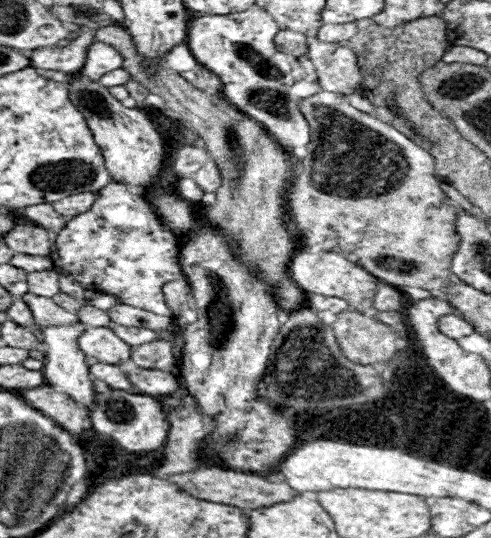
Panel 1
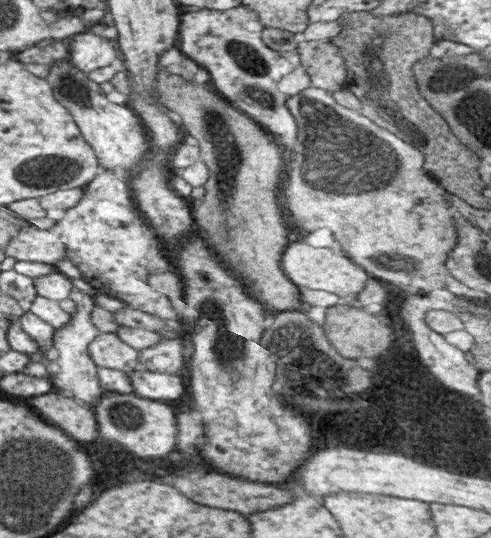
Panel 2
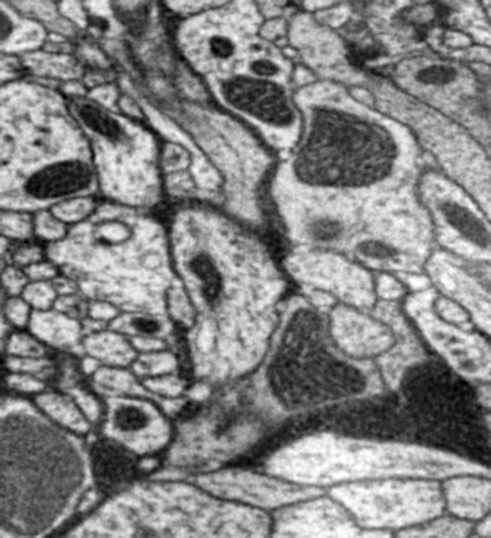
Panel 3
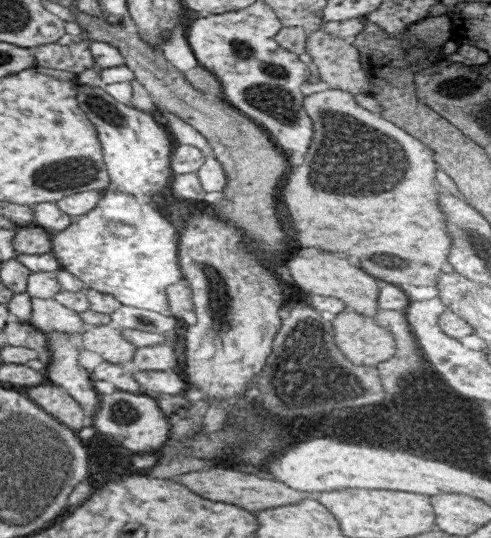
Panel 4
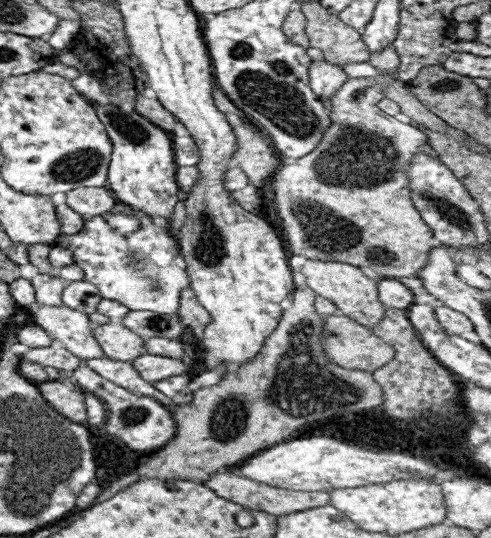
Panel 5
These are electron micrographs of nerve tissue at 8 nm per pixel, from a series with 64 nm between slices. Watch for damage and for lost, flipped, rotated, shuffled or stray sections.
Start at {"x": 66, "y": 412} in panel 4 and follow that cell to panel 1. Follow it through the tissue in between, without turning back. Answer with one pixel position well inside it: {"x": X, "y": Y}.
{"x": 54, "y": 404}

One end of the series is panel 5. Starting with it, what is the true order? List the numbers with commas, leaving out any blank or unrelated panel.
5, 3, 4, 1, 2

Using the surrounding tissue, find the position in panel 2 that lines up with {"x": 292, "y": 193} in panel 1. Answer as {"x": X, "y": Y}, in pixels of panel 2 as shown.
{"x": 282, "y": 188}

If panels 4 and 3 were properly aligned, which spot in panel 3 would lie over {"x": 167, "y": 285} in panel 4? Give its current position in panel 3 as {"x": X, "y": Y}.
{"x": 162, "y": 287}

